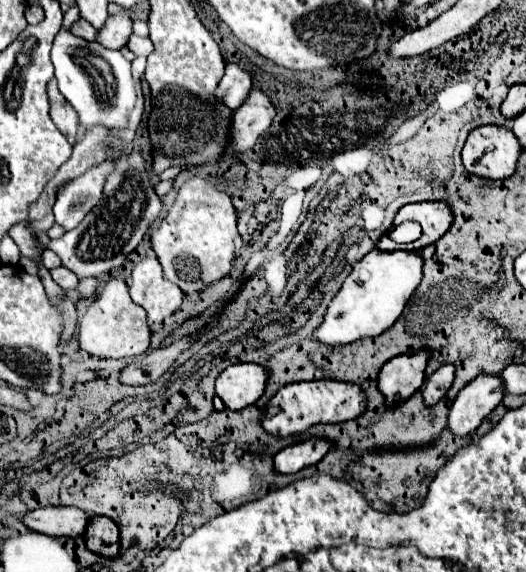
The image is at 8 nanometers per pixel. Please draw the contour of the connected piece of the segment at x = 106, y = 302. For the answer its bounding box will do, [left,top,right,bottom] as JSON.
[80,279,150,357]

